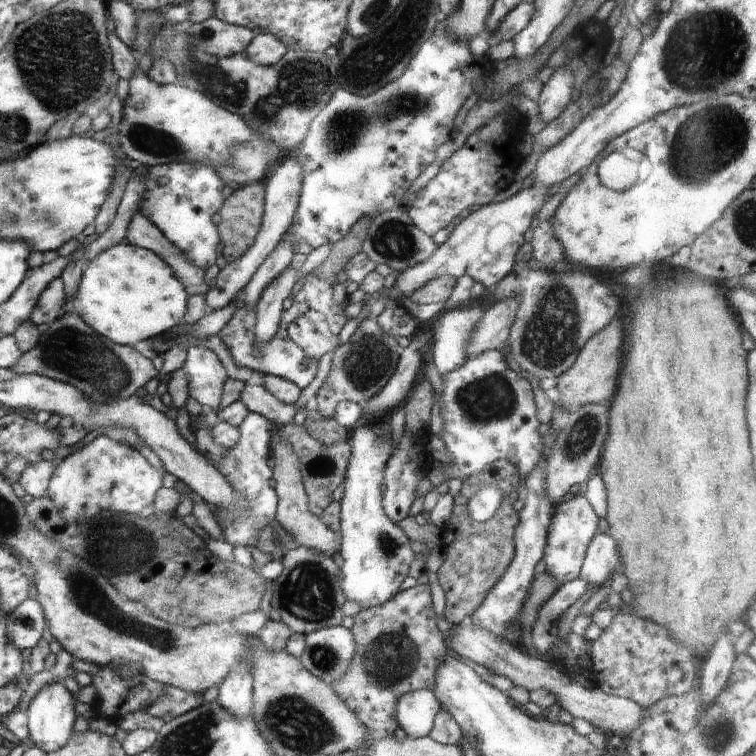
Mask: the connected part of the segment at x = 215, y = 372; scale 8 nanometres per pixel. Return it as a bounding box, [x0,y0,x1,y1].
[181,346,228,410]

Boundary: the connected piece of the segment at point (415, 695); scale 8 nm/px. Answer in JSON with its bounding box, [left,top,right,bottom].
[396,688,440,739]

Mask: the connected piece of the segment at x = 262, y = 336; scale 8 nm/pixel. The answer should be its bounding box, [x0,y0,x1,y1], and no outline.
[253,266,299,344]

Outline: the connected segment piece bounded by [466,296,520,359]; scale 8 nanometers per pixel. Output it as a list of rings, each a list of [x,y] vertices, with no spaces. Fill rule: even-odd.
[[[510,296],[504,298],[488,307],[484,318],[476,324],[468,346],[466,346],[466,354],[468,359],[475,357],[484,350],[502,351],[506,355],[510,354],[510,350],[506,348],[508,338],[510,338],[510,328],[514,324],[516,318],[516,310],[520,306],[518,296]]]

